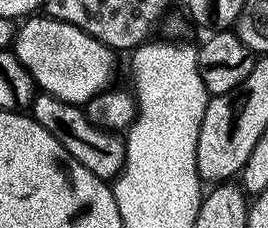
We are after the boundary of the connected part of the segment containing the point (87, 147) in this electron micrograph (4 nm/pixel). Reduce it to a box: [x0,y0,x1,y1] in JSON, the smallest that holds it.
[30,92,125,180]

